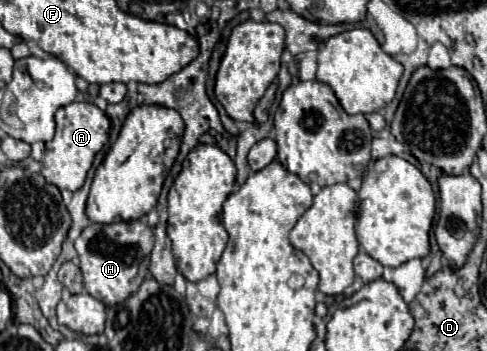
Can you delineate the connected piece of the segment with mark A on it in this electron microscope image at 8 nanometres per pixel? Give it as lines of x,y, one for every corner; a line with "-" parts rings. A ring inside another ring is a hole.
74,101
70,105
60,107
56,111
56,135
52,141
46,143
46,151
40,159
42,177
48,183
54,183
58,189
78,191
86,181
94,155
108,141
108,129
110,129
110,119
94,103

